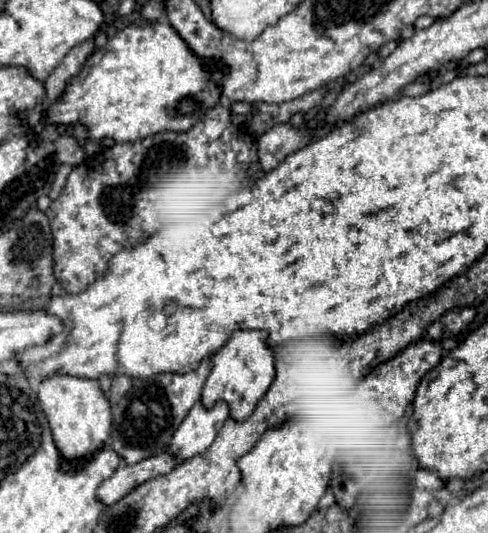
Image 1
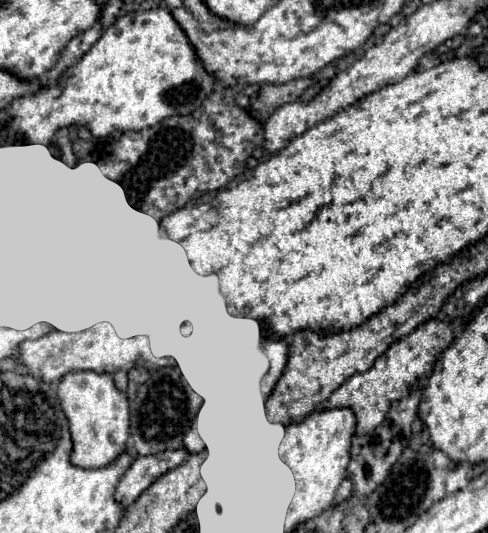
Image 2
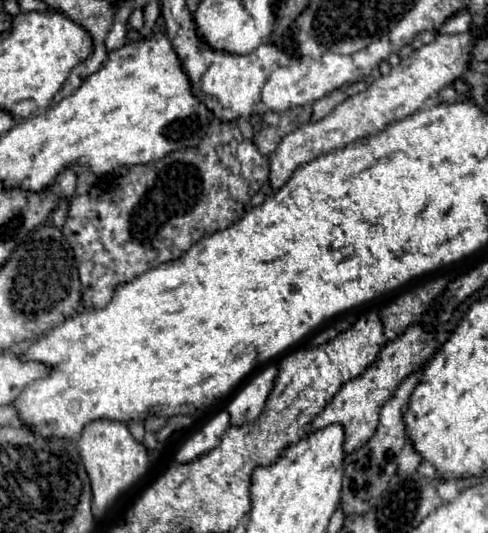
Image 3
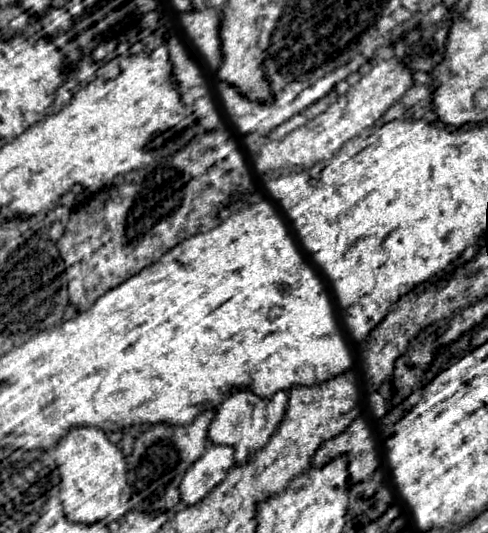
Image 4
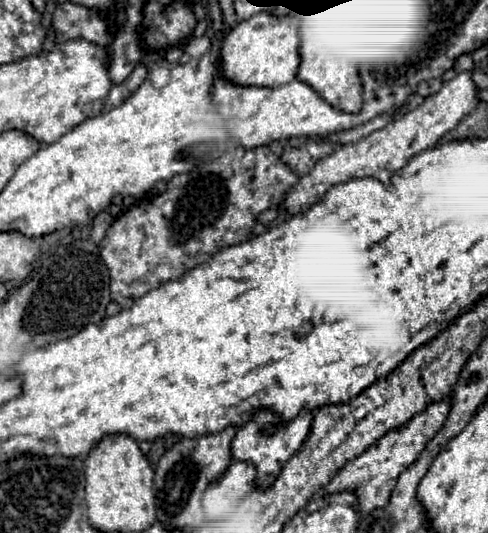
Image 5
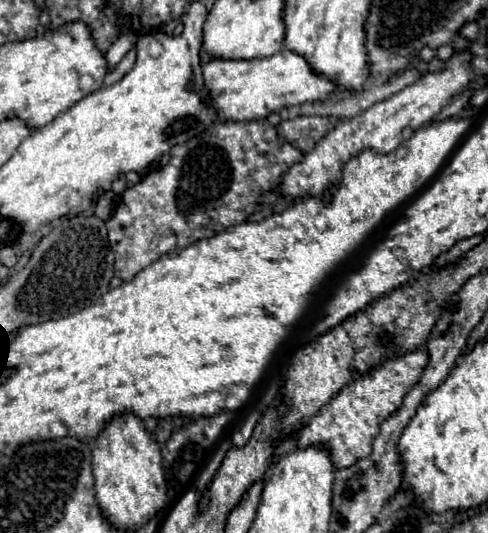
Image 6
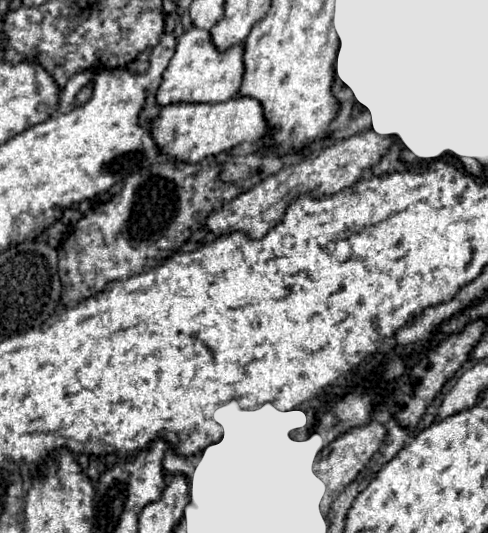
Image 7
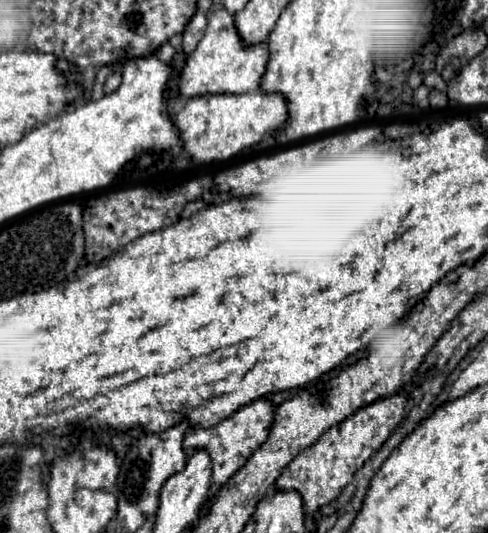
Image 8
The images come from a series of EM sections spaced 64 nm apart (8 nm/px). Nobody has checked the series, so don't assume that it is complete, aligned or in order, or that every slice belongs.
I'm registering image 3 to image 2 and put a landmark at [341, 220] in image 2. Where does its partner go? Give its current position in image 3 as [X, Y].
[354, 256]

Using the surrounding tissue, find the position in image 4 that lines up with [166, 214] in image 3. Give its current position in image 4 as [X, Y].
[151, 219]

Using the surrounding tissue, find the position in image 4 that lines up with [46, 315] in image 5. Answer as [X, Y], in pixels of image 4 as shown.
[2, 321]

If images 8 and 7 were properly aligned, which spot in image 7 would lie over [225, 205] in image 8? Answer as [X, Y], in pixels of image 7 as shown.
[203, 249]

